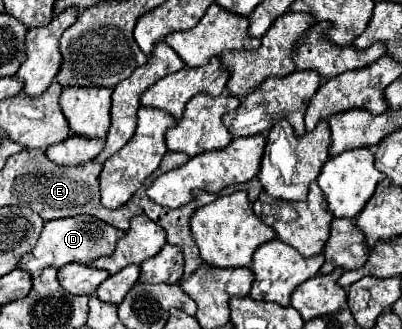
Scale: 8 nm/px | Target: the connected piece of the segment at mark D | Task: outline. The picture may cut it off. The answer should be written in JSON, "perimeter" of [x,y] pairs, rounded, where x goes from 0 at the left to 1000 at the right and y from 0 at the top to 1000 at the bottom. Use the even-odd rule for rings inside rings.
{"perimeter":[[[182,657],[182,663],[147,663],[147,669],[122,669],[112,675],[112,693],[102,705],[102,723],[92,729],[87,754],[72,772],[57,772],[47,790],[47,815],[62,821],[77,845],[97,839],[107,827],[107,815],[132,809],[132,815],[152,815],[162,802],[177,796],[197,796],[197,802],[226,802],[231,790],[251,784],[251,778],[271,778],[286,760],[291,729],[306,717],[311,705],[296,693],[281,693],[271,681],[261,681],[256,669],[236,663],[236,657]]]}

